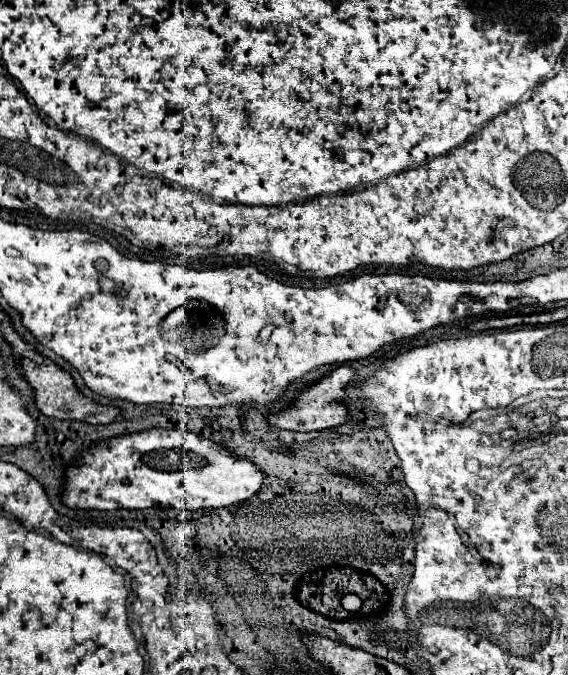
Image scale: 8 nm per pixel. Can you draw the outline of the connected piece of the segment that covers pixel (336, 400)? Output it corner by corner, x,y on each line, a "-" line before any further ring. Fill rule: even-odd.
341,365
329,375
321,377
317,383
309,385
305,391
301,391
293,401
293,405
283,407
279,413
269,413
267,423
287,431
321,431
321,429
343,425
347,421
347,407
343,405
345,387
351,385
353,381
355,381
355,371
347,365

